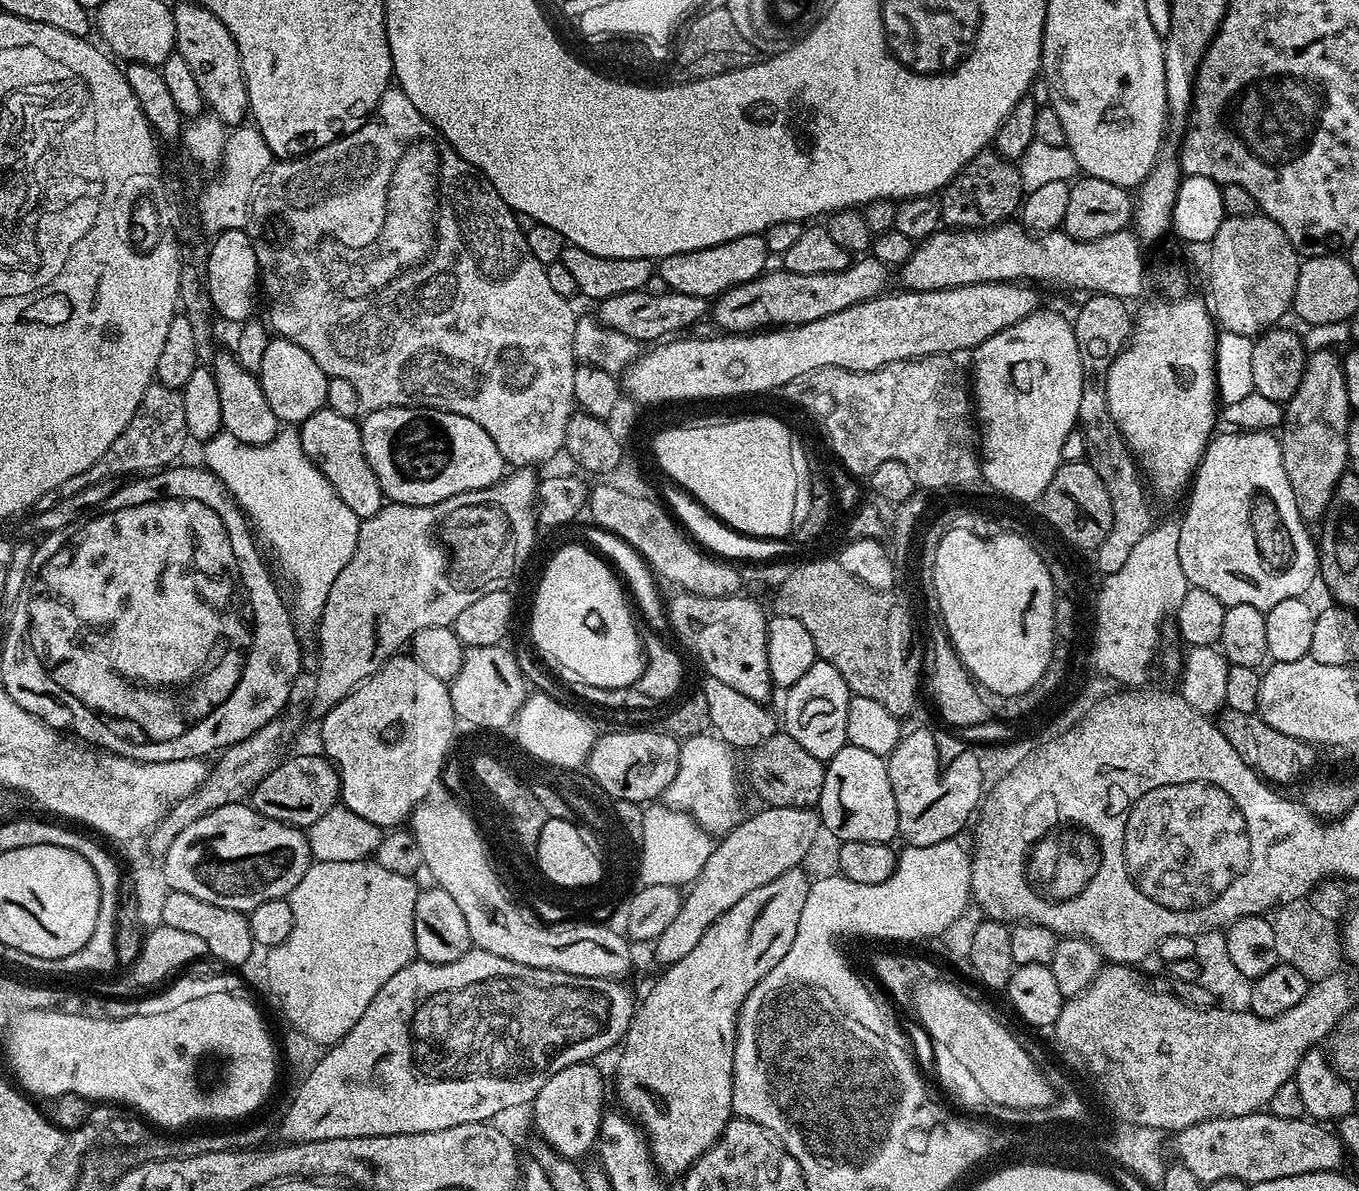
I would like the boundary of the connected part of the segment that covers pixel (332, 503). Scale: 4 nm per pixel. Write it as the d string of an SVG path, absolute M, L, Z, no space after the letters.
M285 427L270 442L258 446L219 434L203 441L202 448L203 467L224 483L233 500L256 523L257 530L272 547L285 578L292 583L290 611L298 625L296 637L302 642L311 641L326 606L326 594L330 594L334 578L342 574L342 566L354 554L360 517L338 498L334 486L326 482L318 466L306 458L295 427Z

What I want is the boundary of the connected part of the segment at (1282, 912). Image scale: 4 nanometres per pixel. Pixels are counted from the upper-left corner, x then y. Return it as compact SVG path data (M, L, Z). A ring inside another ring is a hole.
M1293 902L1275 909L1271 917L1274 946L1278 946L1280 960L1302 970L1309 982L1326 978L1338 971L1342 964L1342 936L1337 925L1311 908L1307 902Z

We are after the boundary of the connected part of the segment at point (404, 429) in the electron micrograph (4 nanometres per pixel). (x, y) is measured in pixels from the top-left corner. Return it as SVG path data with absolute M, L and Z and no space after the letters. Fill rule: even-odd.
M388 408L369 411L360 424L362 446L370 466L380 483L380 489L393 504L412 504L416 508L442 502L463 492L473 492L494 486L506 475L506 465L494 438L470 422L462 414L432 408Z

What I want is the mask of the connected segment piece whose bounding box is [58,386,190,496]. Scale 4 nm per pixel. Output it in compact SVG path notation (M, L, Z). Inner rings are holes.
M153 386L146 390L142 402L138 402L138 410L134 410L134 418L114 438L110 450L90 466L90 470L82 470L82 474L74 474L74 478L62 482L58 489L60 496L78 494L86 486L99 480L117 478L136 478L141 474L151 474L175 465L176 460L184 452L184 447L190 444L190 437L186 426L185 403L183 394L178 388L162 388Z

